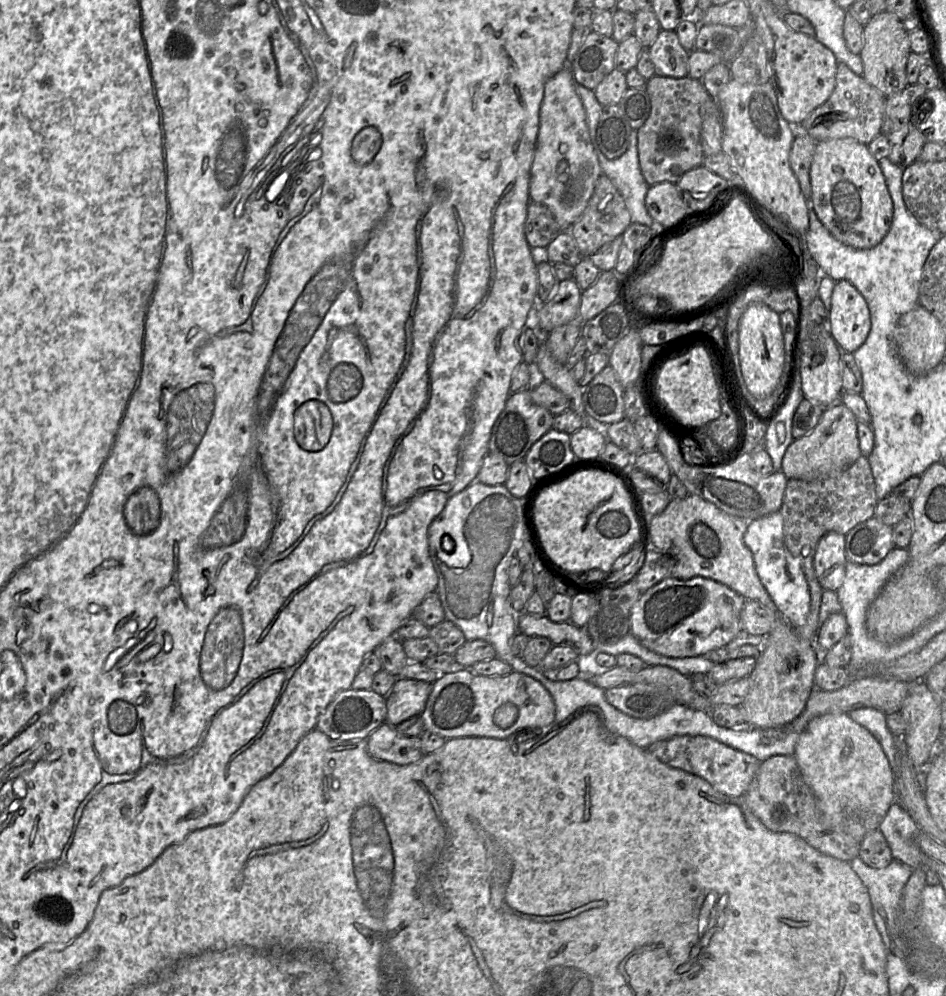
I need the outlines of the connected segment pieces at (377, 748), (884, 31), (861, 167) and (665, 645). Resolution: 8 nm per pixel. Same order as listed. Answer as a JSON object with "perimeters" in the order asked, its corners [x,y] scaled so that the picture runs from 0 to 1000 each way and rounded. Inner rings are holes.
{"perimeters":[[[[405,726],[387,742],[390,757],[400,763],[432,768],[447,760],[445,742],[429,740],[410,726]]],[[[933,11],[922,16],[913,26],[912,48],[909,57],[912,63],[912,78],[936,97],[956,90],[961,84],[958,64],[963,53],[961,32],[947,15]]],[[[901,139],[864,143],[856,181],[858,193],[854,200],[854,212],[855,208],[859,208],[866,221],[886,242],[904,250],[920,250],[934,240],[943,225],[944,203],[929,162],[920,154],[918,146]]],[[[735,578],[721,582],[705,579],[678,596],[666,614],[666,635],[685,652],[710,661],[736,660],[767,649],[785,634],[783,613],[789,601],[754,581]]]]}

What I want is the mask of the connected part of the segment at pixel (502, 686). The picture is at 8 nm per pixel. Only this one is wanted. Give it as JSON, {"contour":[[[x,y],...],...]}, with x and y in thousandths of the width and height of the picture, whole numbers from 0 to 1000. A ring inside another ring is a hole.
{"contour":[[[496,671],[465,677],[457,686],[449,712],[444,717],[448,733],[470,742],[486,740],[517,740],[533,742],[541,737],[553,737],[556,747],[563,741],[557,737],[575,736],[588,730],[587,707],[579,693],[567,682],[550,675],[541,674],[533,679],[508,679]],[[534,706],[542,706],[548,711],[545,724],[537,731],[529,731],[521,724],[522,715]]]}

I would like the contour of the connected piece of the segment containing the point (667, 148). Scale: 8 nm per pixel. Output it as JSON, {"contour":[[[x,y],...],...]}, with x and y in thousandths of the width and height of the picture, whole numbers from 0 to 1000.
{"contour":[[[691,75],[683,82],[683,91],[688,112],[673,131],[678,173],[686,187],[702,182],[716,184],[725,173],[743,166],[742,106],[753,97],[744,88],[742,80],[728,76],[710,78]]]}

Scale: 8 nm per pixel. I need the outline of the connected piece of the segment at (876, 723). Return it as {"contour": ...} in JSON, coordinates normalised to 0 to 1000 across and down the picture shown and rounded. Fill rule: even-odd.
{"contour":[[[913,710],[901,713],[896,718],[901,723],[919,733],[928,743],[947,782],[950,770],[950,757],[946,747],[946,739],[937,728],[937,717],[925,711]]]}

